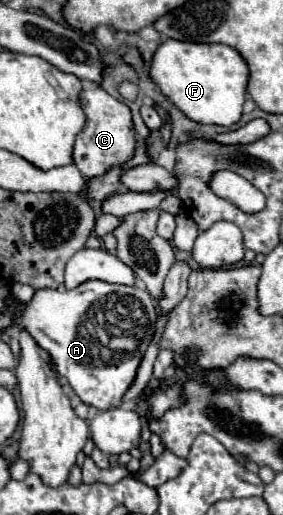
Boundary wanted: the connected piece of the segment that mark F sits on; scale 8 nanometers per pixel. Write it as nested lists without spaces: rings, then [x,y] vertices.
[[[168,38],[154,52],[150,78],[178,110],[198,124],[232,126],[242,116],[248,66],[244,58],[226,44],[196,44]]]

